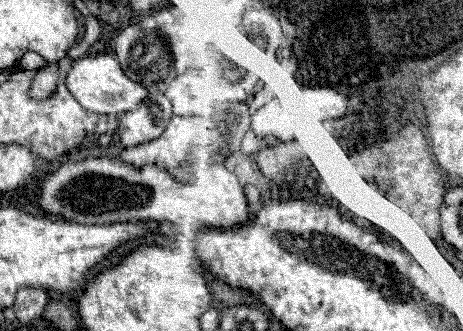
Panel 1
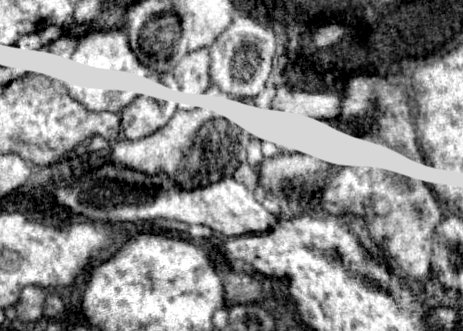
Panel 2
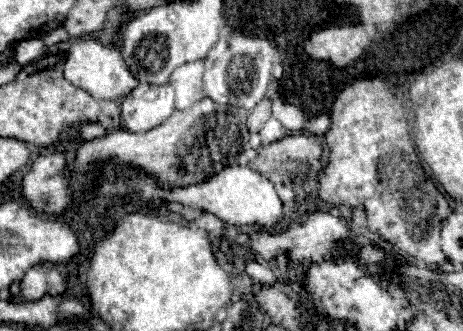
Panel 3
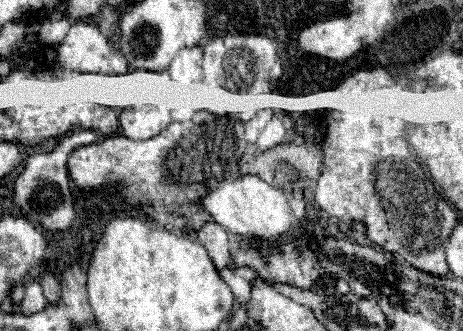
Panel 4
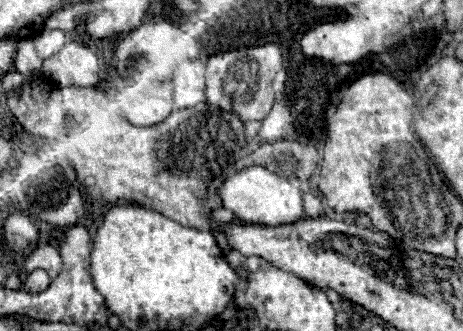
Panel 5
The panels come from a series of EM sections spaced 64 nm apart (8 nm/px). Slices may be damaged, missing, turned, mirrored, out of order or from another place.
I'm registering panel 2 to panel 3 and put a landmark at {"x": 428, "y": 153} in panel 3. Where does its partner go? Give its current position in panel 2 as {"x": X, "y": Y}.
{"x": 430, "y": 146}

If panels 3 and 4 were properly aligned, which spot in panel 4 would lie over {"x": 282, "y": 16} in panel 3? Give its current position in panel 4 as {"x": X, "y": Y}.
{"x": 282, "y": 9}

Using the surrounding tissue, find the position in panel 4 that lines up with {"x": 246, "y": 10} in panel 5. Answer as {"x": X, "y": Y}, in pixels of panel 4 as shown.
{"x": 242, "y": 4}

